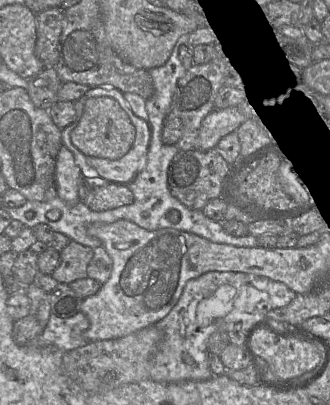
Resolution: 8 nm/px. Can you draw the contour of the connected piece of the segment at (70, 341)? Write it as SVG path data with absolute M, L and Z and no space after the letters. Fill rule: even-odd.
M78 312L68 319L50 315L49 321L36 342L29 344L54 346L63 351L75 350L86 345L85 333L90 326L86 315Z

